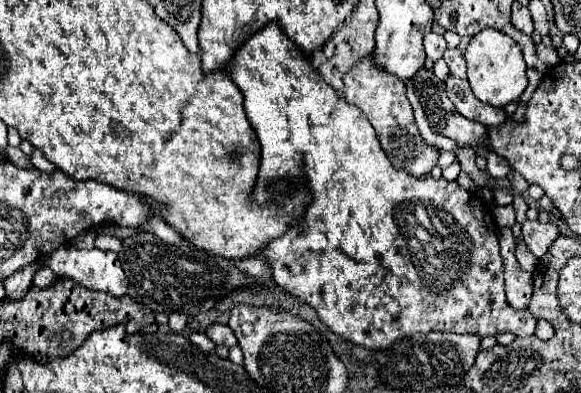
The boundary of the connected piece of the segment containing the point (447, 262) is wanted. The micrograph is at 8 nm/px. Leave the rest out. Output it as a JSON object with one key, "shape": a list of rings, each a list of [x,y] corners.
{"shape":[[[276,22],[266,24],[262,30],[258,30],[250,38],[246,38],[246,42],[242,42],[242,46],[232,56],[228,72],[234,80],[234,84],[242,90],[244,110],[248,114],[248,120],[250,120],[260,144],[262,144],[260,176],[258,176],[258,186],[254,190],[254,202],[260,202],[260,204],[272,202],[274,196],[278,196],[278,192],[282,192],[286,188],[282,184],[286,184],[286,180],[290,180],[298,172],[306,172],[308,190],[312,192],[312,202],[308,204],[306,214],[302,218],[306,222],[296,224],[296,228],[290,228],[284,236],[272,240],[260,254],[264,258],[268,258],[276,284],[286,288],[288,292],[304,298],[318,312],[320,320],[334,334],[340,334],[348,342],[364,346],[364,348],[372,348],[372,350],[382,350],[382,348],[390,346],[394,340],[398,340],[406,334],[418,334],[418,332],[452,332],[452,334],[478,334],[478,336],[496,336],[500,332],[514,332],[516,336],[532,336],[534,334],[536,318],[528,310],[514,310],[506,302],[504,274],[502,274],[504,268],[502,268],[500,246],[498,246],[498,236],[496,236],[496,220],[488,212],[486,204],[480,198],[476,198],[474,194],[466,192],[456,180],[452,180],[452,182],[446,178],[434,180],[430,174],[410,176],[406,172],[396,170],[390,164],[390,160],[386,158],[384,150],[380,148],[380,142],[378,142],[376,132],[374,132],[372,124],[368,122],[368,118],[356,106],[350,106],[342,96],[338,96],[332,86],[322,82],[322,76],[312,68],[310,56],[306,56],[302,50],[298,50],[294,46],[294,42],[290,42],[290,38],[286,38],[286,34],[282,32],[282,28]]]}

